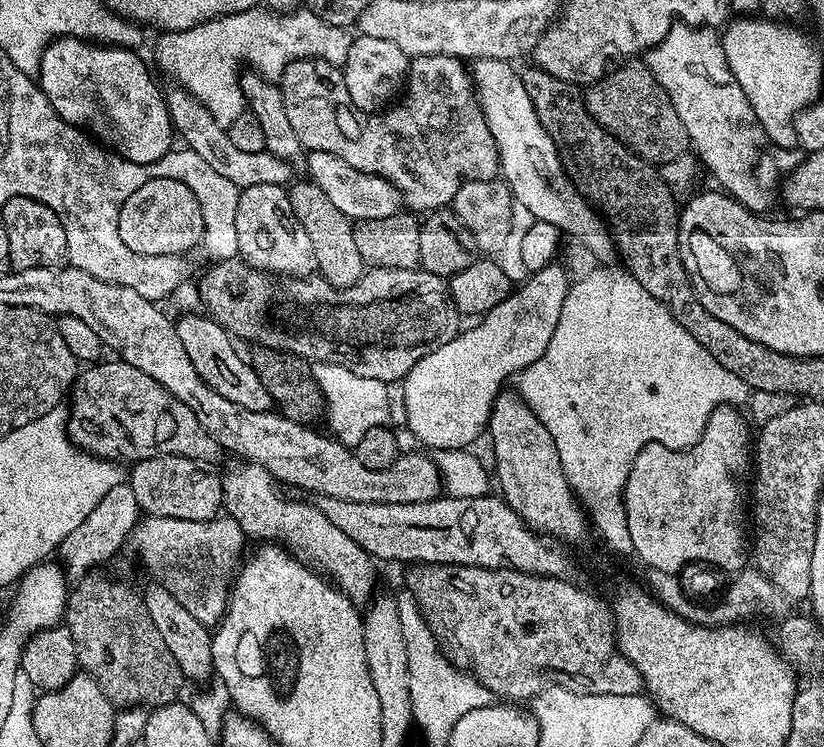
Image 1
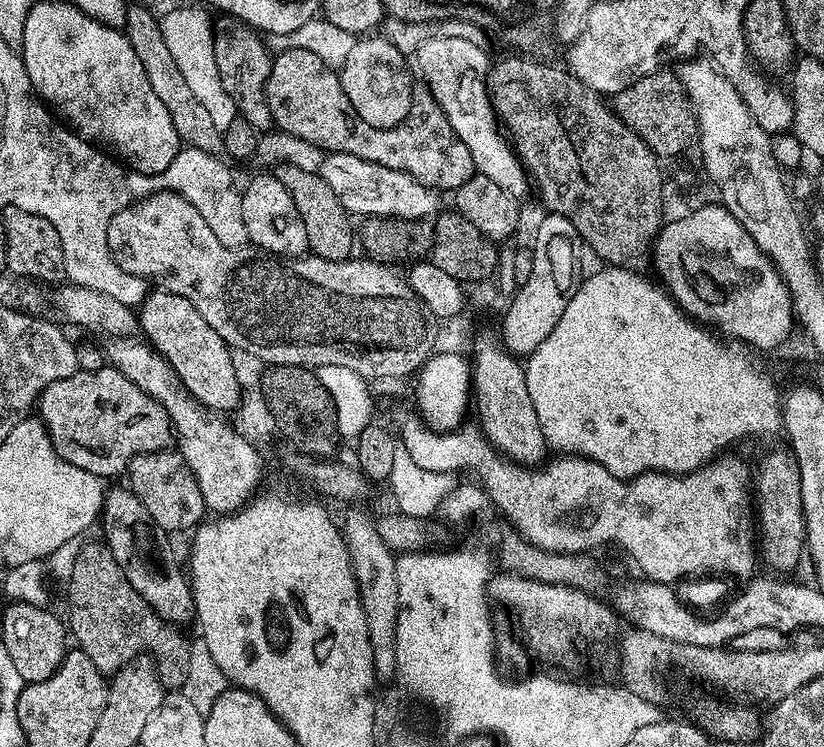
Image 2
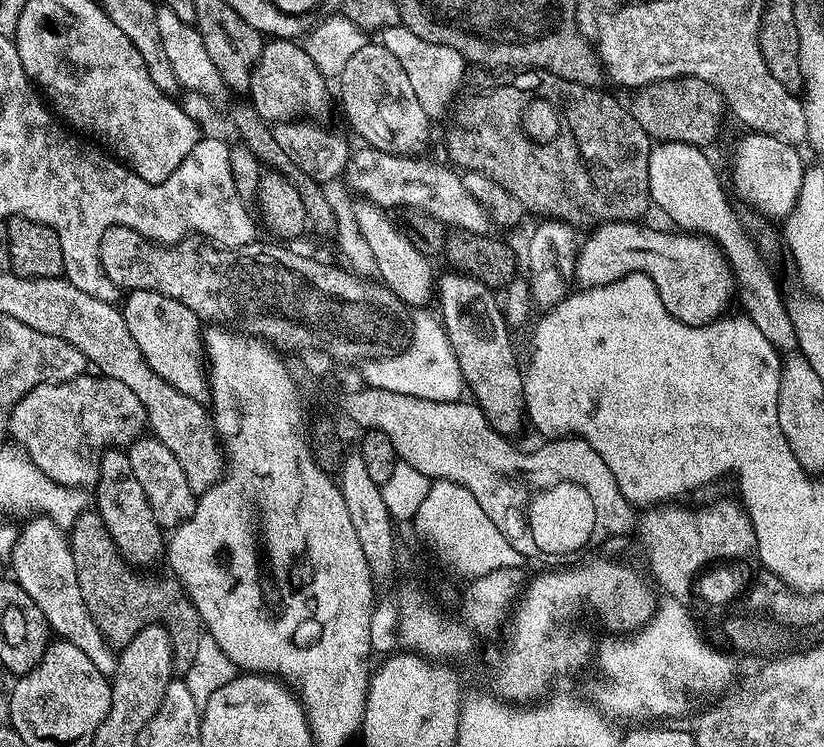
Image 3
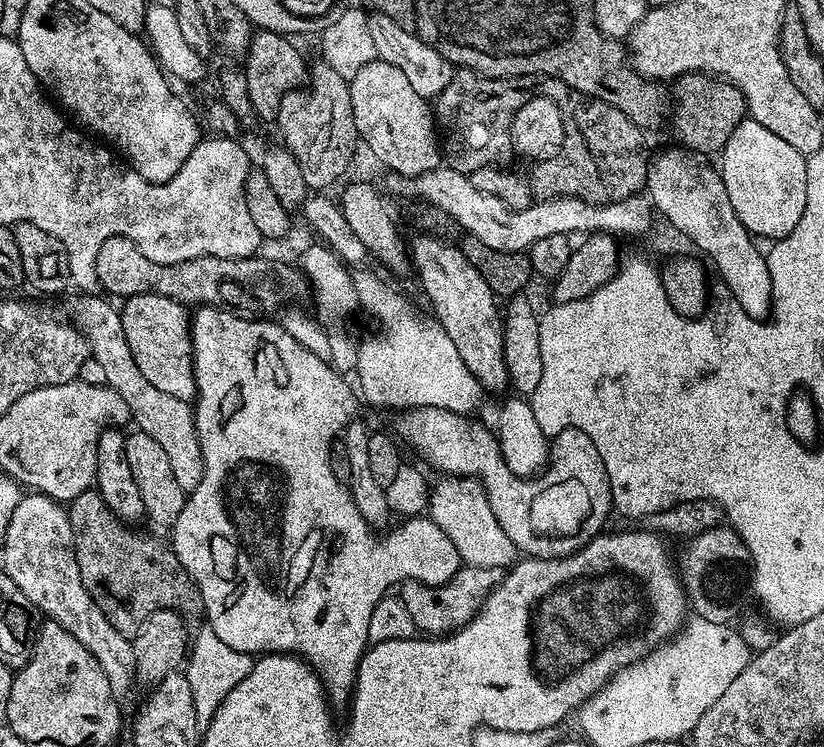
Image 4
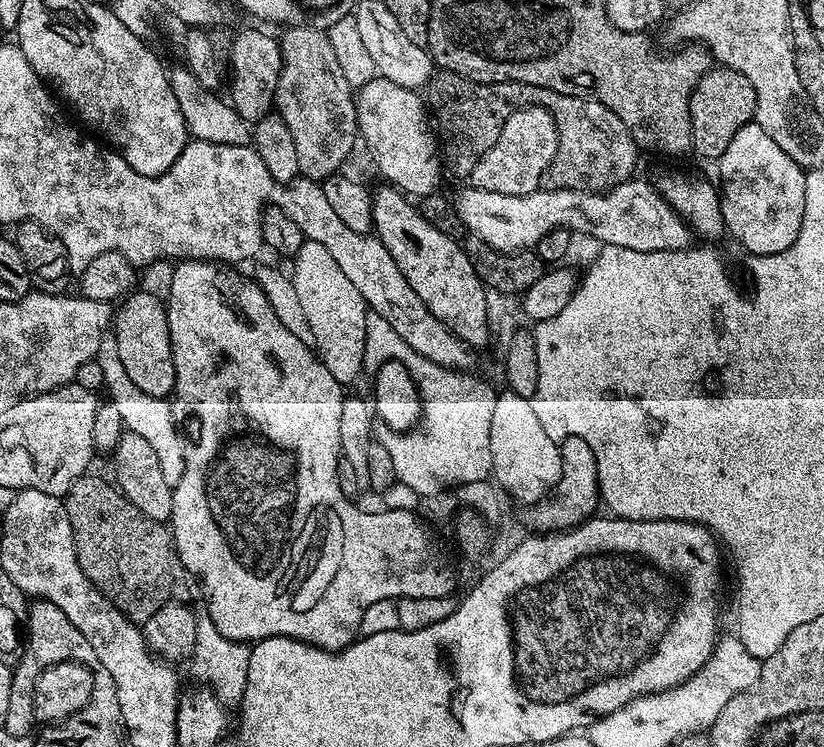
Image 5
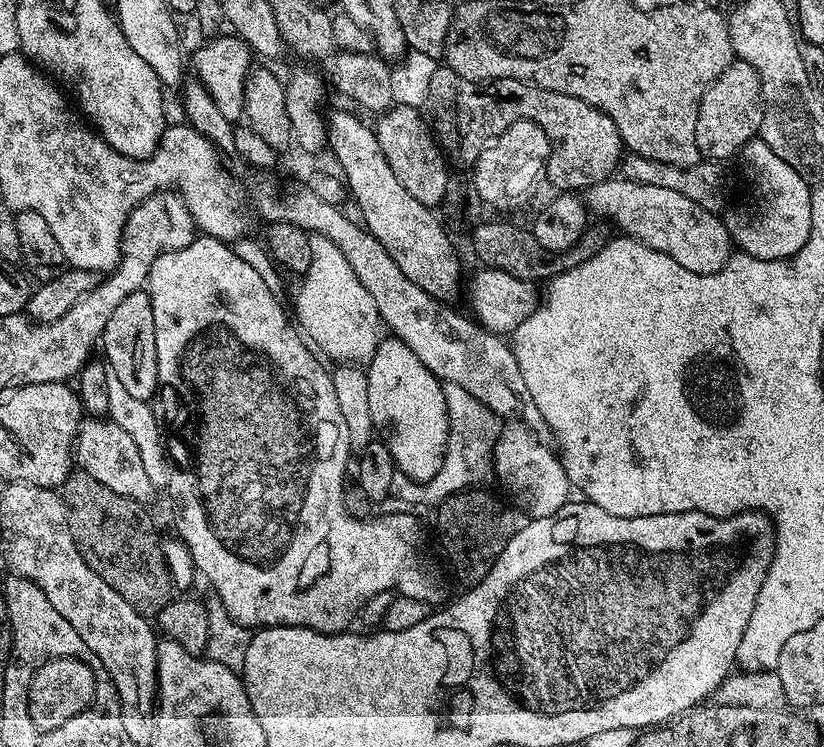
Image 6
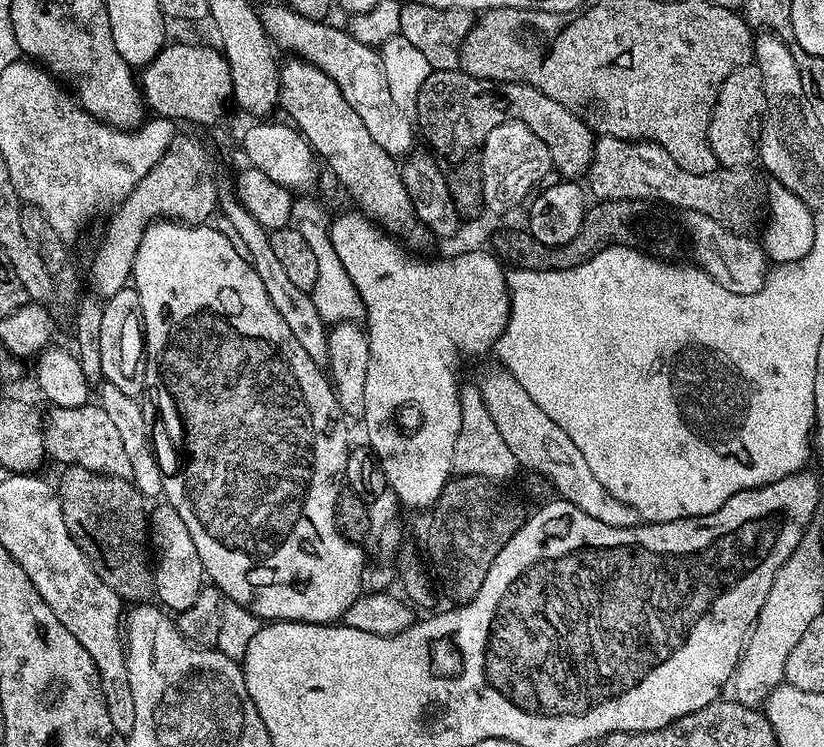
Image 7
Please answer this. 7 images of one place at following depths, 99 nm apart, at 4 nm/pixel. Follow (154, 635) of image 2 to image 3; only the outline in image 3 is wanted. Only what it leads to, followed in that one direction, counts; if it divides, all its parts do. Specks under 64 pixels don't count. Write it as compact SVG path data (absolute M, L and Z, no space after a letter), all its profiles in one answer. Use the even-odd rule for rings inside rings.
M95 510L82 513L72 523L70 543L82 602L86 602L86 610L90 610L90 618L94 618L104 639L113 649L119 650L131 642L138 630L160 624L170 634L173 673L187 674L198 651L202 617L194 602L180 587L179 580L159 580L156 576L148 576L152 574L137 571L118 551L114 538L110 538L110 530L106 530L106 522L102 522L100 513Z

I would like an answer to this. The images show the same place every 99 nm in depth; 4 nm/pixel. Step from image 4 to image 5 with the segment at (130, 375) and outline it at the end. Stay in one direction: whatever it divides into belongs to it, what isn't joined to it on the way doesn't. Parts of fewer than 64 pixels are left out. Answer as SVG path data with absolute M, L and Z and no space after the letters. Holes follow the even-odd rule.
M105 335L104 341L100 343L100 348L96 351L96 359L102 366L104 375L104 388L109 392L110 402L118 406L118 414L122 414L122 422L127 431L134 434L142 434L150 446L154 446L154 454L158 454L158 466L162 466L162 474L166 477L166 482L175 486L184 473L184 461L188 458L186 447L186 436L176 425L176 416L172 413L172 408L168 405L167 399L151 396L145 392L140 392L134 382L130 382L130 374L122 366L122 358L118 358L118 346L115 335Z

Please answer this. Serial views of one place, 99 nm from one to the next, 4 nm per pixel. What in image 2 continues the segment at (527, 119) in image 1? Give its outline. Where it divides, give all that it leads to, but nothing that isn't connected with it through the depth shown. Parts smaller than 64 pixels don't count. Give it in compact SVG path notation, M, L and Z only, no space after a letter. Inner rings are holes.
M437 34L433 40L432 37L425 38L416 47L414 68L419 79L421 76L425 80L421 81L444 111L444 116L450 122L456 137L470 150L476 163L476 172L490 178L490 182L502 186L502 190L506 190L512 196L524 198L528 188L530 192L530 176L526 168L523 168L525 165L517 149L510 143L509 137L498 123L496 109L492 107L492 97L486 83L490 59L488 60L482 49L480 44L470 42L466 38Z

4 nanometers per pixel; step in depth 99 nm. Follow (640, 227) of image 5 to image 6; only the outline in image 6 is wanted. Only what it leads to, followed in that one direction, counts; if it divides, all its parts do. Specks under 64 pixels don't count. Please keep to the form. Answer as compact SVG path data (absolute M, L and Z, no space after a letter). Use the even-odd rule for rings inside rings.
M623 178L603 180L587 193L586 207L593 217L606 218L613 229L621 228L625 237L641 240L643 244L650 246L650 250L658 250L674 258L678 266L686 266L686 270L694 270L694 274L712 276L726 267L729 258L734 255L734 245L727 223L717 213L698 206L698 202L690 202L686 194L678 194L678 190L666 190L666 186L646 186L642 182Z

